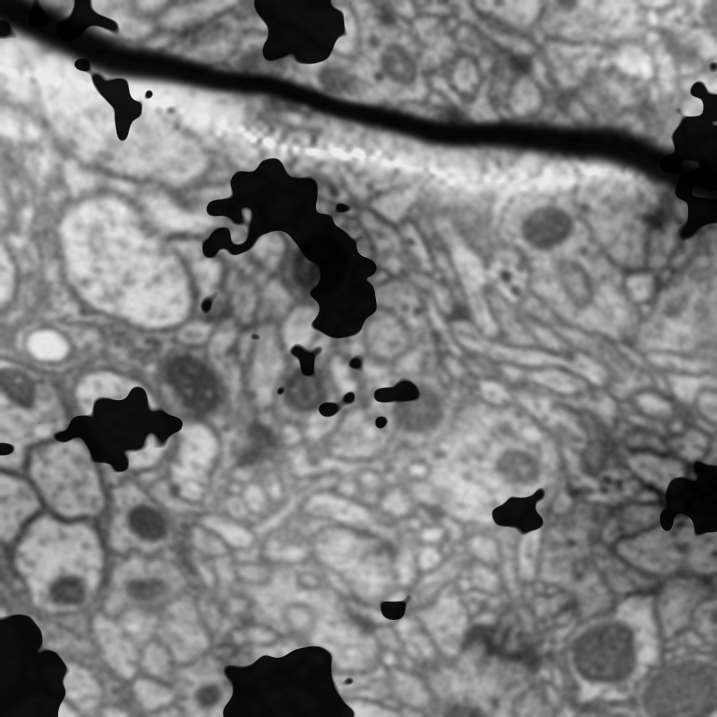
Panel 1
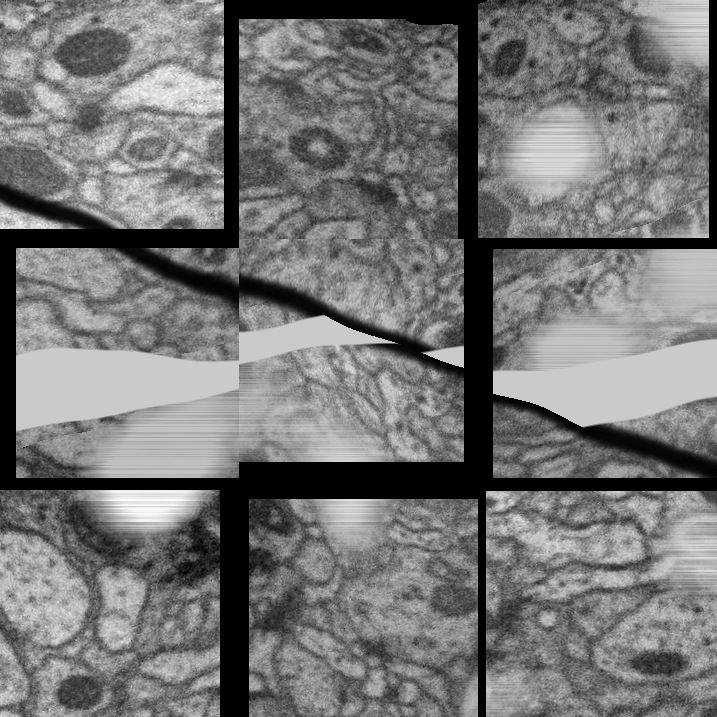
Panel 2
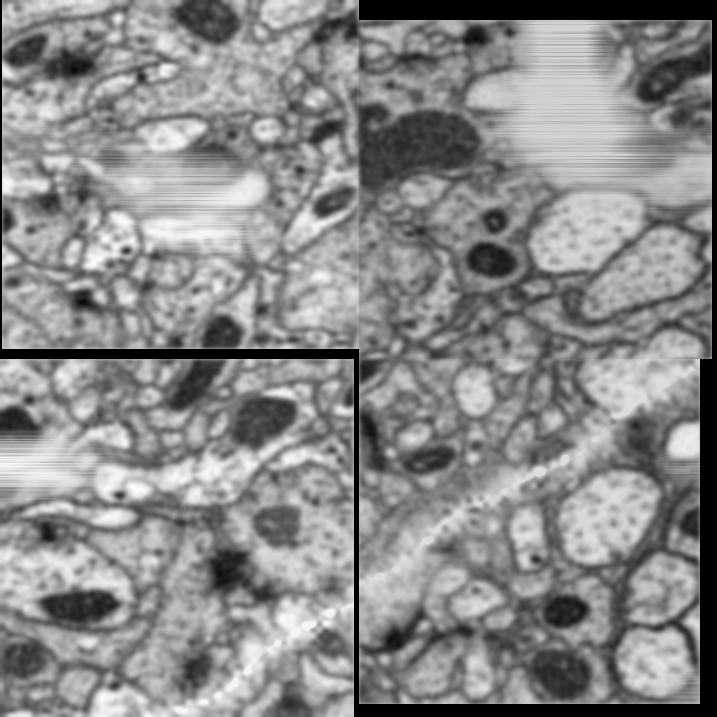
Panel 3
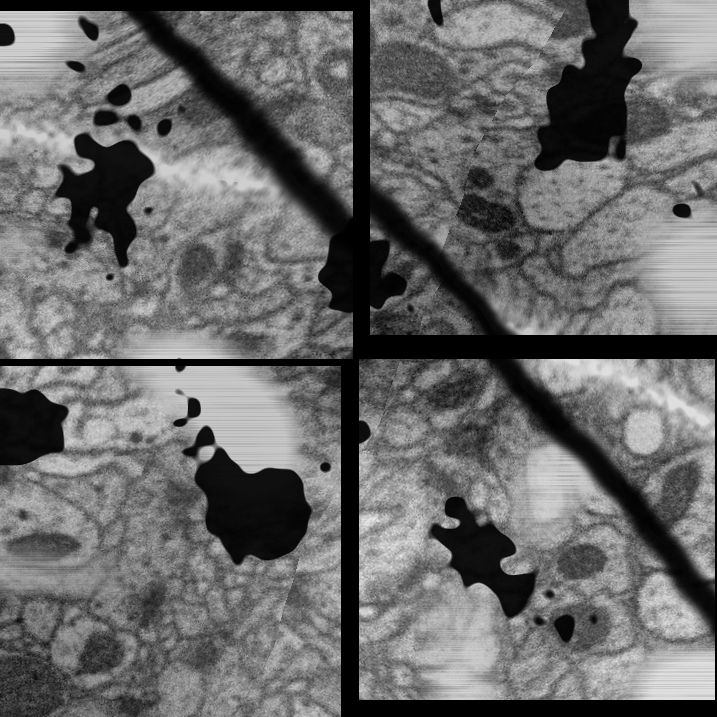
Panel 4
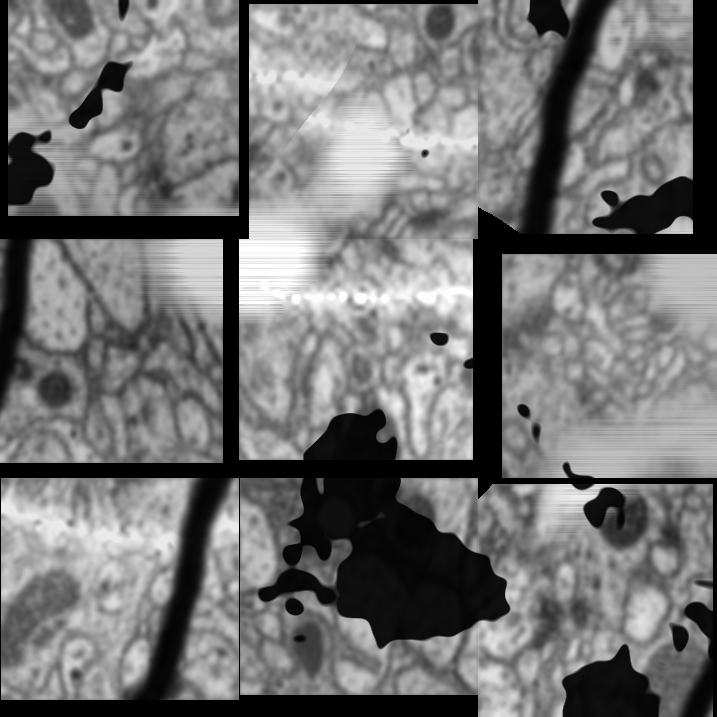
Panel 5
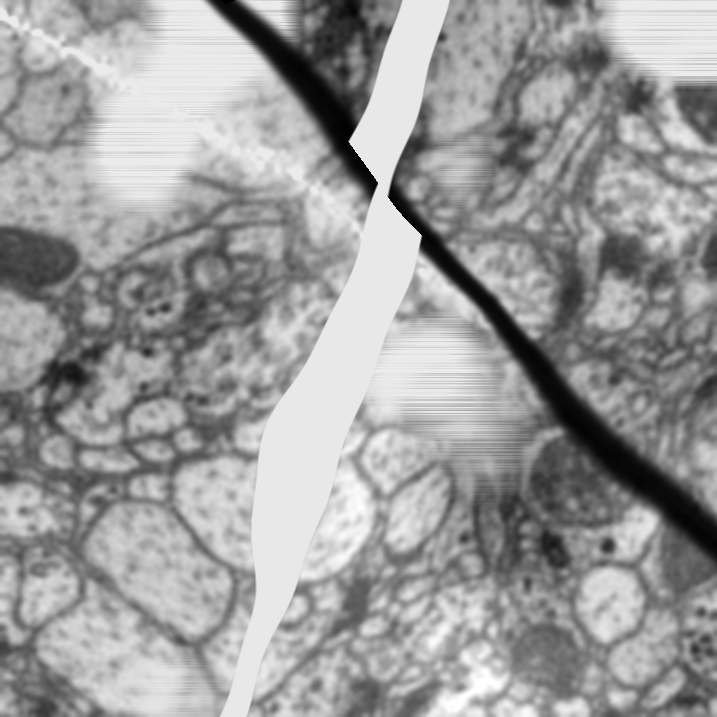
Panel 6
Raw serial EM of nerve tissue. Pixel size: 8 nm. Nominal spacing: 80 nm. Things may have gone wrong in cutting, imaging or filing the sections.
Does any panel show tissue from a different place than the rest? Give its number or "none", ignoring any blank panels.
6

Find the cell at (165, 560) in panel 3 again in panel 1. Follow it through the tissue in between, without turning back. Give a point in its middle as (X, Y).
(640, 517)

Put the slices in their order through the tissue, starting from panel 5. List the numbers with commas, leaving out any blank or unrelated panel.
5, 3, 4, 2, 1

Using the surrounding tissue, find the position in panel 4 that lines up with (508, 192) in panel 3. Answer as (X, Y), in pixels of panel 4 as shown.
(486, 151)

